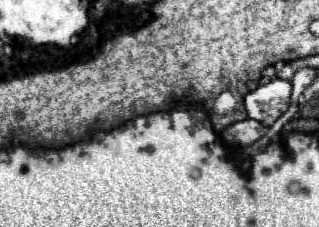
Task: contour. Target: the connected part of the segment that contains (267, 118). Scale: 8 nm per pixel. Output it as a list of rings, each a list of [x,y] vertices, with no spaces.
[[[274,78],[268,84],[258,86],[246,98],[248,118],[272,126],[290,106],[290,82],[282,78]]]

